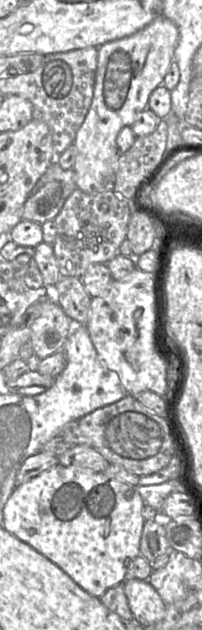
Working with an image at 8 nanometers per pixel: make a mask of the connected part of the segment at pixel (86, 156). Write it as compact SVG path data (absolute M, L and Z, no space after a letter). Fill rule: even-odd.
M159 16L135 34L104 43L98 47L92 102L73 143L77 149L77 155L72 170L75 174L76 187L81 191L99 193L105 189L112 189L119 157L116 151L116 138L123 127L133 125L137 116L148 107L150 94L163 84L164 77L173 60L178 39L179 32L176 25L170 19Z

